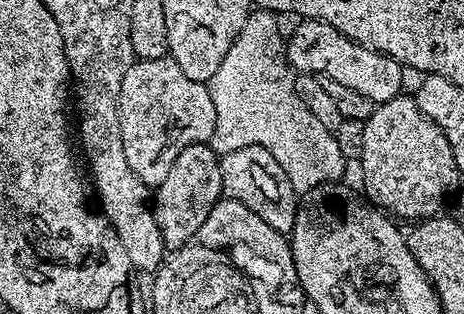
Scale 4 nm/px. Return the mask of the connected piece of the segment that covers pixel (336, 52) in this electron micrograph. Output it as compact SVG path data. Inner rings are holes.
M304 19L298 25L300 27L292 35L290 32L286 40L287 62L296 72L337 81L354 89L356 93L369 97L369 101L377 105L397 98L404 90L405 68L393 57L345 37L337 29L333 29L333 25L325 25L325 21Z

